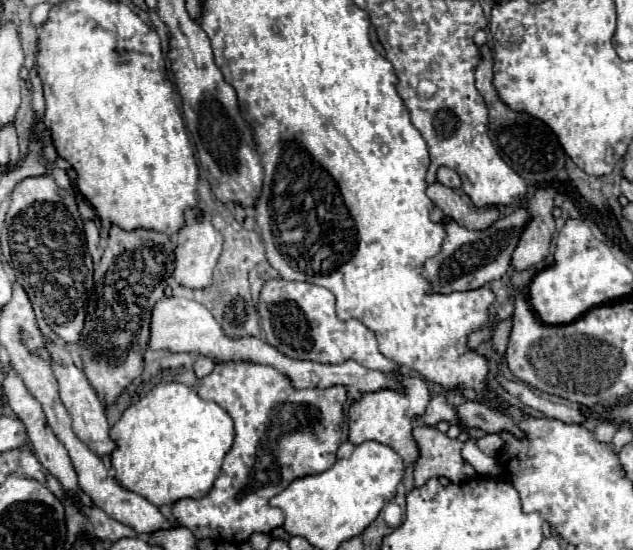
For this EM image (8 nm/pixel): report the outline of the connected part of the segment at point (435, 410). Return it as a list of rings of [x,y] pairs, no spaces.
[[[435,394],[435,396],[431,398],[431,402],[429,402],[425,414],[421,416],[421,420],[425,420],[425,424],[431,424],[431,426],[435,426],[437,422],[445,420],[445,422],[455,424],[455,426],[461,428],[457,410],[455,410],[455,406],[449,404],[449,400],[447,400],[445,394]]]

